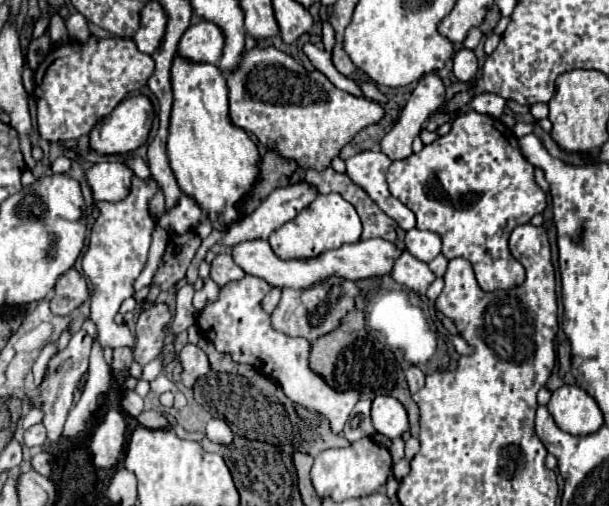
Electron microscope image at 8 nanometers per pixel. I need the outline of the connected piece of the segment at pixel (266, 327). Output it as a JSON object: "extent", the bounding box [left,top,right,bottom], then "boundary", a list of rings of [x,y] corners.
{"extent":[196,275,358,433],"boundary":[[[244,275],[238,283],[228,283],[226,287],[220,287],[218,299],[208,303],[196,317],[196,325],[202,335],[206,335],[208,341],[216,345],[220,353],[230,353],[236,363],[248,363],[252,365],[258,373],[268,375],[276,379],[284,395],[290,397],[294,403],[318,411],[324,417],[328,417],[330,427],[334,433],[342,433],[344,423],[358,403],[358,393],[348,391],[348,393],[338,393],[330,389],[322,377],[310,371],[308,367],[308,355],[310,355],[310,343],[300,337],[288,337],[284,333],[278,333],[270,325],[270,315],[264,313],[262,309],[262,299],[272,287],[258,277]]]}

